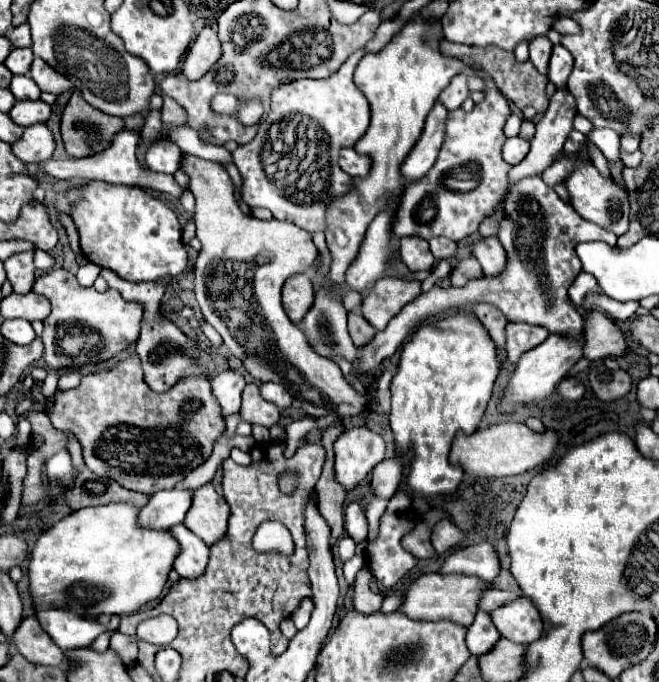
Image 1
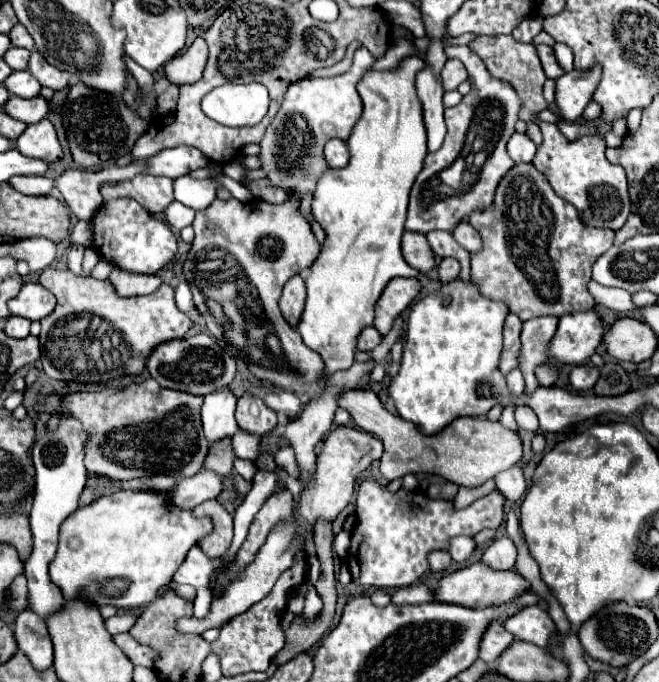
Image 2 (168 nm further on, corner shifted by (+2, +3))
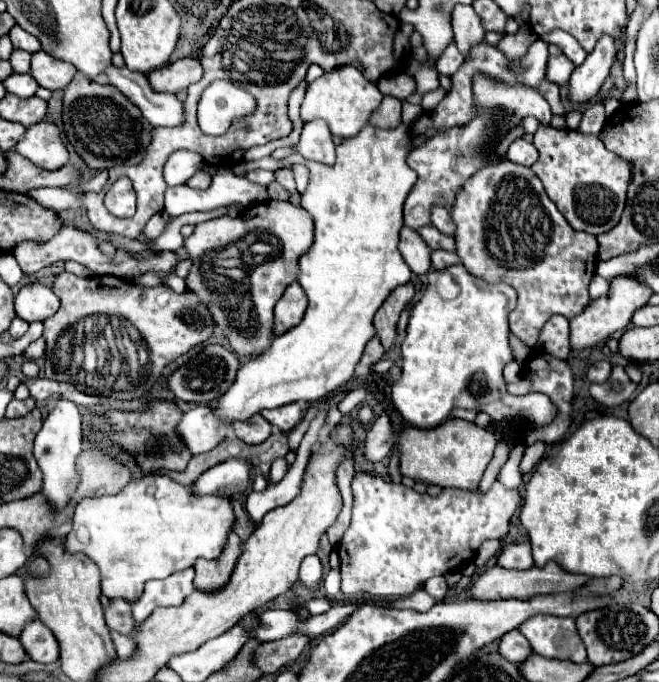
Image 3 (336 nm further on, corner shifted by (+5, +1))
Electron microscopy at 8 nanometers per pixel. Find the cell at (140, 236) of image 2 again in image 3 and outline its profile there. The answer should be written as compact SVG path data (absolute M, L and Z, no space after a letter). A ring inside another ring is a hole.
M119 179L105 195L105 207L115 217L131 217L135 213L135 191L129 179Z

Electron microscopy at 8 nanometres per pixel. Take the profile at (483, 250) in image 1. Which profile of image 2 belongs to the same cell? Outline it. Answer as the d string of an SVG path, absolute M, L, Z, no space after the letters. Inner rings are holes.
M462 221L460 225L456 225L454 229L454 239L468 251L468 253L478 253L482 249L482 237L476 233L476 229L472 229L472 225L468 225L466 221Z

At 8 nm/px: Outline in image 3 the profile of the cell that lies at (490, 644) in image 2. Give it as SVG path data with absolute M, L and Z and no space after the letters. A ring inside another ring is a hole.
M515 629L515 631L509 631L507 635L501 637L499 653L513 663L523 663L533 653L533 649L527 647L527 639Z

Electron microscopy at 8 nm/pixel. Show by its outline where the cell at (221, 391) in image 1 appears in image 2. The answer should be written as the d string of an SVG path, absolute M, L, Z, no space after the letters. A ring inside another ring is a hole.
M220 389L218 393L210 393L204 397L202 427L210 443L222 437L232 437L238 431L234 411L236 411L236 395L230 389Z

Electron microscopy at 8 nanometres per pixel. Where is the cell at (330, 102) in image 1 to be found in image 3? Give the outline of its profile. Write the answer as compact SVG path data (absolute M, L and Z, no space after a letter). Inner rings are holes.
M345 65L331 73L321 75L319 79L315 79L309 85L303 105L301 105L301 119L303 121L325 119L329 123L329 129L333 135L355 137L367 125L371 113L379 107L381 99L383 99L383 95L375 83L367 81L357 67Z

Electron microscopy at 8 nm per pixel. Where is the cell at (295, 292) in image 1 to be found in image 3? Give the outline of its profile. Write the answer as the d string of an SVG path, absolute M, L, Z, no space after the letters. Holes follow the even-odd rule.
M291 283L283 297L275 305L275 319L273 319L273 335L283 335L285 331L293 329L305 313L305 293L301 291L299 283Z

